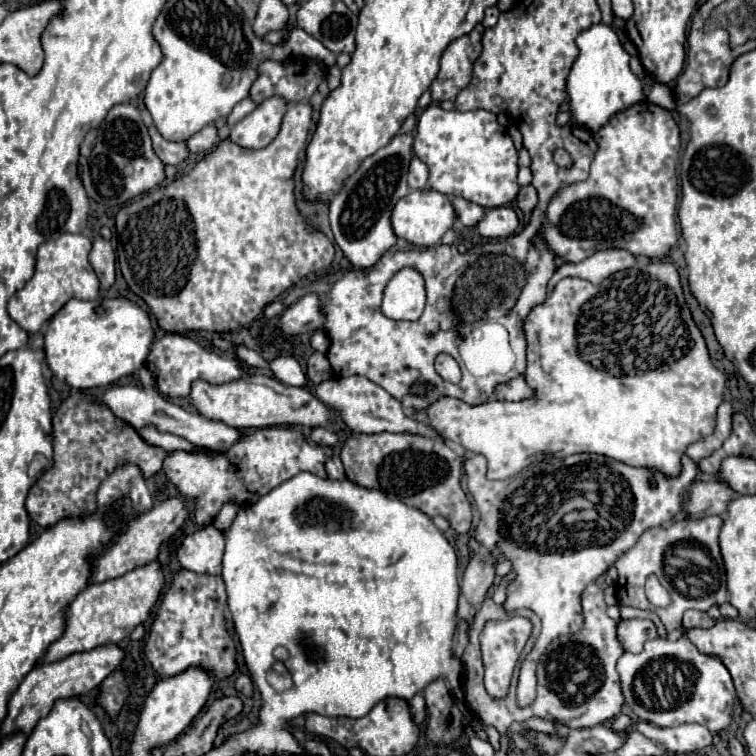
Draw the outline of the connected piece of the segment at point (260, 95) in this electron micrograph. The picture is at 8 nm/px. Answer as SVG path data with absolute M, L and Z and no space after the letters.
M264 61L260 65L260 75L250 89L250 97L256 103L278 95L290 103L300 103L310 99L324 79L324 69L320 63L302 65L298 61Z

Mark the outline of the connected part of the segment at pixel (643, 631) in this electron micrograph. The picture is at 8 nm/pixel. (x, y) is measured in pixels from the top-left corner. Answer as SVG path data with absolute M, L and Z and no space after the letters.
M630 619L618 623L618 639L628 653L640 653L644 643L656 637L656 627L648 619Z

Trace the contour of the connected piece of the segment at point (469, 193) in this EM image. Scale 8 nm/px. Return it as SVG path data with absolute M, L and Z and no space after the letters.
M432 103L424 109L424 113L418 119L416 127L416 139L414 139L414 155L424 161L430 169L428 185L448 197L464 197L472 203L478 203L486 209L510 205L518 195L518 151L506 133L506 129L496 121L496 115L488 111L444 111L440 105Z

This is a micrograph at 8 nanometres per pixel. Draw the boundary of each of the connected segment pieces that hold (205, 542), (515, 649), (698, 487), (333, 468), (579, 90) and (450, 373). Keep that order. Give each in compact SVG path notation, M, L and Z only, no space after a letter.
M214 525L188 535L178 547L178 561L184 569L206 575L220 575L224 555L224 533Z
M512 615L504 621L486 621L480 633L480 647L482 647L482 663L484 663L484 687L492 699L502 699L508 695L514 667L530 635L532 635L532 621L520 615Z
M696 481L690 487L690 495L684 503L684 509L690 517L706 517L706 515L724 515L728 503L736 497L736 491L720 481Z
M332 455L332 457L328 459L326 471L328 471L328 479L336 479L336 481L342 481L342 479L346 479L344 467L338 455Z
M604 23L592 25L590 29L582 31L576 37L576 45L580 49L580 55L574 61L570 75L566 79L566 95L570 103L570 113L572 113L574 123L596 133L620 109L626 109L628 105L634 105L636 101L646 99L644 95L646 77L640 79L636 73L632 73L630 63L628 63L630 55L620 45L614 29Z
M438 355L436 357L436 371L442 379L446 378L452 383L458 383L459 370L460 367L454 357L450 357L450 355Z

